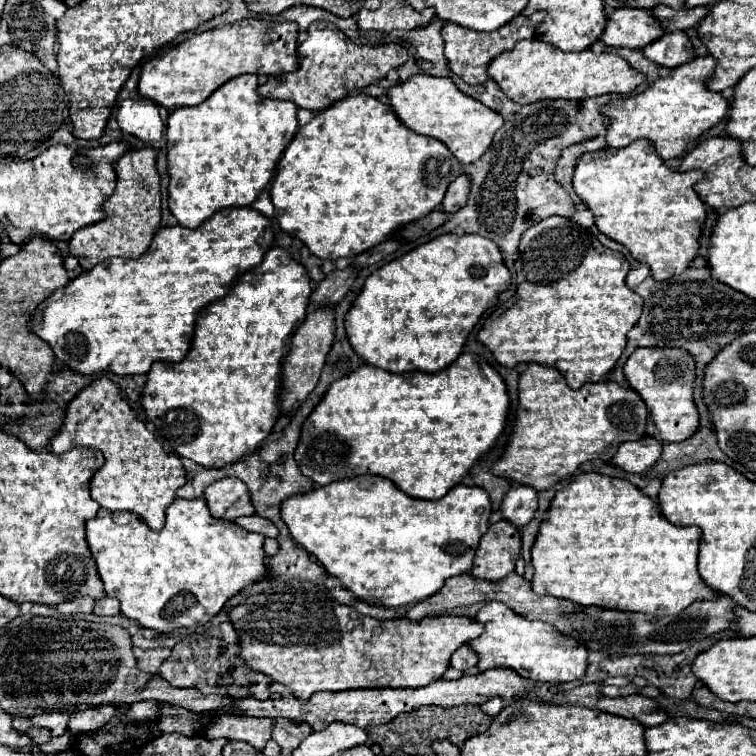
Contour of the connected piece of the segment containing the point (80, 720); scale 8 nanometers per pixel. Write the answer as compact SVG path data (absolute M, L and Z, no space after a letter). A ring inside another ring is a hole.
M99 705L99 707L89 707L85 711L75 711L71 713L67 731L73 737L99 731L99 727L105 727L117 713L119 713L117 705Z

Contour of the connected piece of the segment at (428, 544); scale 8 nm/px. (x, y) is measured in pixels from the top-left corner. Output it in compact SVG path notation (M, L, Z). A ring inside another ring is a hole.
M379 475L333 481L325 487L315 487L305 495L289 497L281 505L281 517L293 539L313 553L329 575L337 577L345 589L355 593L355 597L367 603L379 601L385 607L415 605L439 591L445 579L469 573L475 549L489 527L489 515L491 499L481 487L455 485L443 499L423 501L399 491L395 483Z

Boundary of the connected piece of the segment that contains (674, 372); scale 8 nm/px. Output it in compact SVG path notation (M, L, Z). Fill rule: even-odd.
M641 347L641 349L635 349L633 355L627 359L623 371L629 385L635 391L639 391L639 395L647 403L655 431L659 431L651 435L659 437L659 441L663 443L671 443L671 441L689 439L697 431L699 411L693 399L695 359L691 359L689 351L677 349L677 347L671 347L671 349L669 347Z

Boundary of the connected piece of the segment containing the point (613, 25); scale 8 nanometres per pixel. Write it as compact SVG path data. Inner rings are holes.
M615 9L609 15L603 43L611 47L643 49L663 35L661 23L647 9Z

